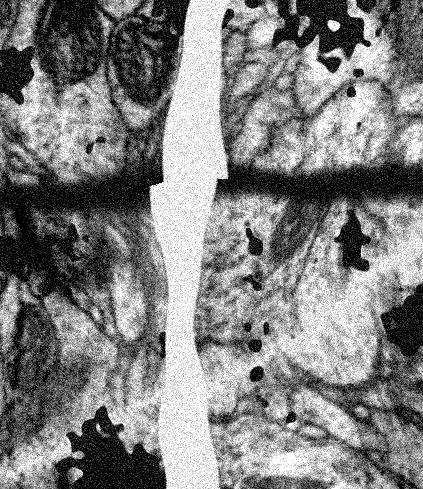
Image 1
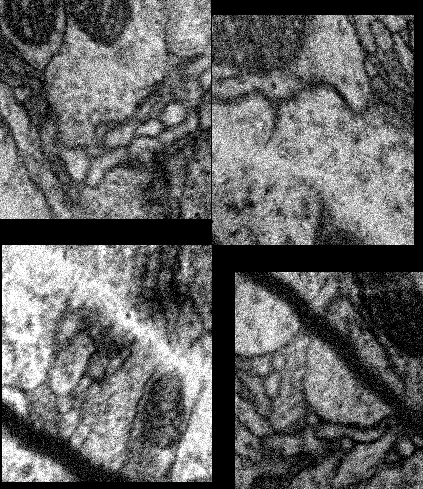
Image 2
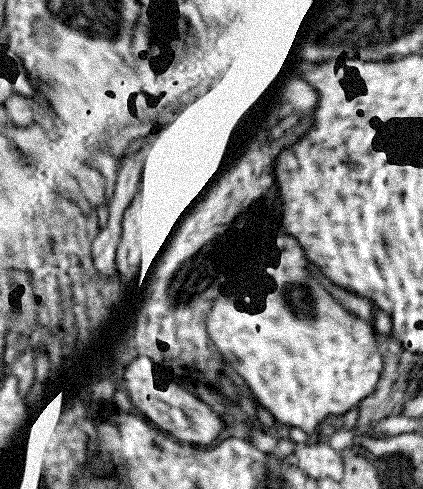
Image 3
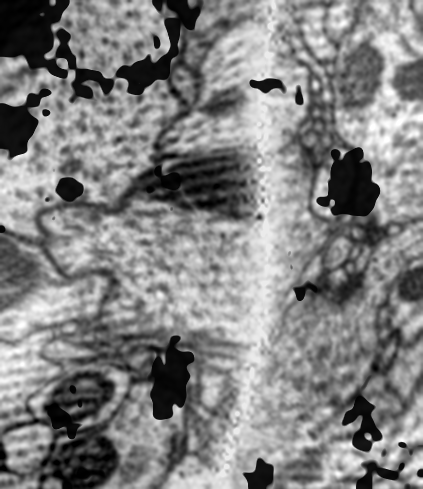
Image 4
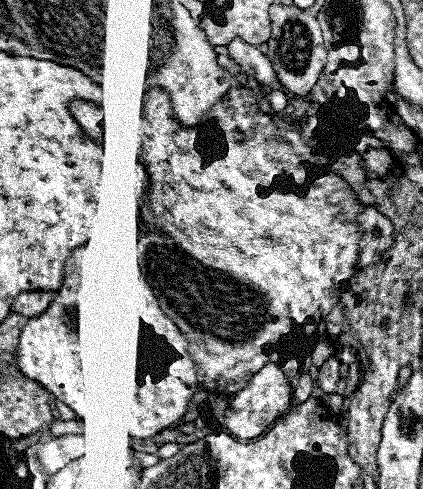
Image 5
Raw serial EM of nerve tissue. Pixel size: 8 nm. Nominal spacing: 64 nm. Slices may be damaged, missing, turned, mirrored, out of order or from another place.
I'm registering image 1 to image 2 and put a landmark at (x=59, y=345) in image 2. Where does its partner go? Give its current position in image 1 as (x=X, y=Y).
(x=141, y=294)

